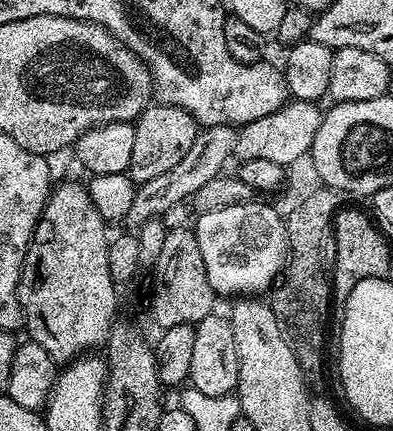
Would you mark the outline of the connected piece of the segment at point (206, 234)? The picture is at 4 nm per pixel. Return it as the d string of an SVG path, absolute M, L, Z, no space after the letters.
M257 203L227 206L227 210L202 212L196 217L195 231L199 242L199 254L203 254L203 266L207 266L207 282L211 282L218 297L233 298L238 294L261 294L261 291L264 293L281 275L281 270L285 266L287 245L282 213L277 213L269 204Z

